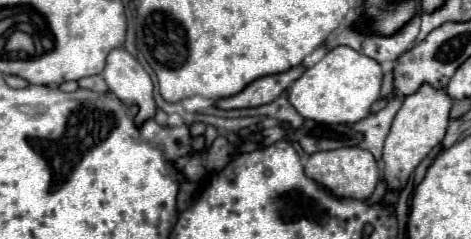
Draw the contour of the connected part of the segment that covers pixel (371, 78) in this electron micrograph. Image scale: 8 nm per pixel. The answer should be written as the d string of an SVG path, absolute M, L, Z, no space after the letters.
M338 46L288 88L288 100L302 118L322 124L354 124L368 116L370 106L380 96L380 86L382 68L376 60L348 46Z

